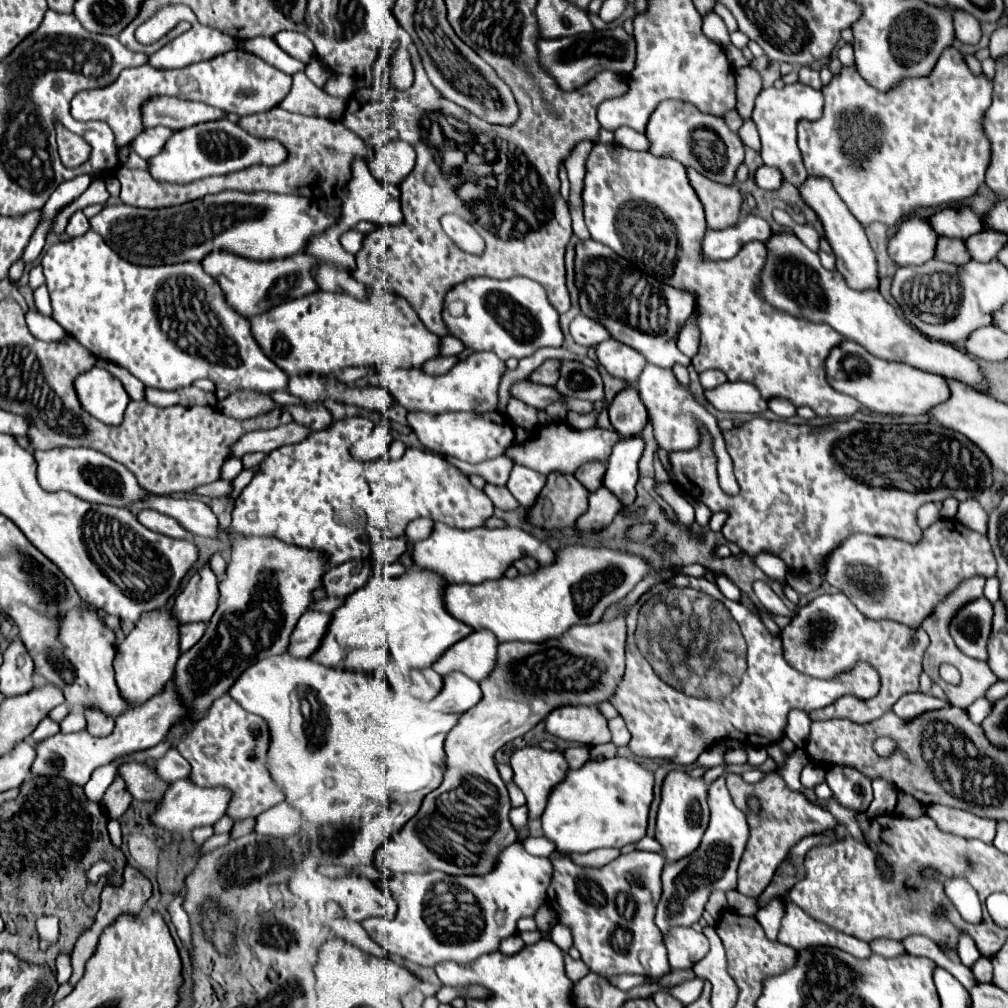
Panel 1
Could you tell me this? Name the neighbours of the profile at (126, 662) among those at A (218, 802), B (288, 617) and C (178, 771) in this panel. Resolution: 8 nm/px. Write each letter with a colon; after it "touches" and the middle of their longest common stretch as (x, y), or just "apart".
A: apart
B: touches (175, 666)
C: apart

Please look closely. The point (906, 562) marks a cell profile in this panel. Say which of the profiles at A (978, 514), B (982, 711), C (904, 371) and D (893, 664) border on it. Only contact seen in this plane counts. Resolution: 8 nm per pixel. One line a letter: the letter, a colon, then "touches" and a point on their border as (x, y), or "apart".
A: touches (968, 527)
B: apart
C: apart
D: touches (866, 615)

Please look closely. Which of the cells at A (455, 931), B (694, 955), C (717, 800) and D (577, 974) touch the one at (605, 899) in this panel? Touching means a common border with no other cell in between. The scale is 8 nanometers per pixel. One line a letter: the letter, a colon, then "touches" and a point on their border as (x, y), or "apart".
A: touches (552, 872)
B: touches (666, 951)
C: touches (659, 900)
D: touches (585, 964)

